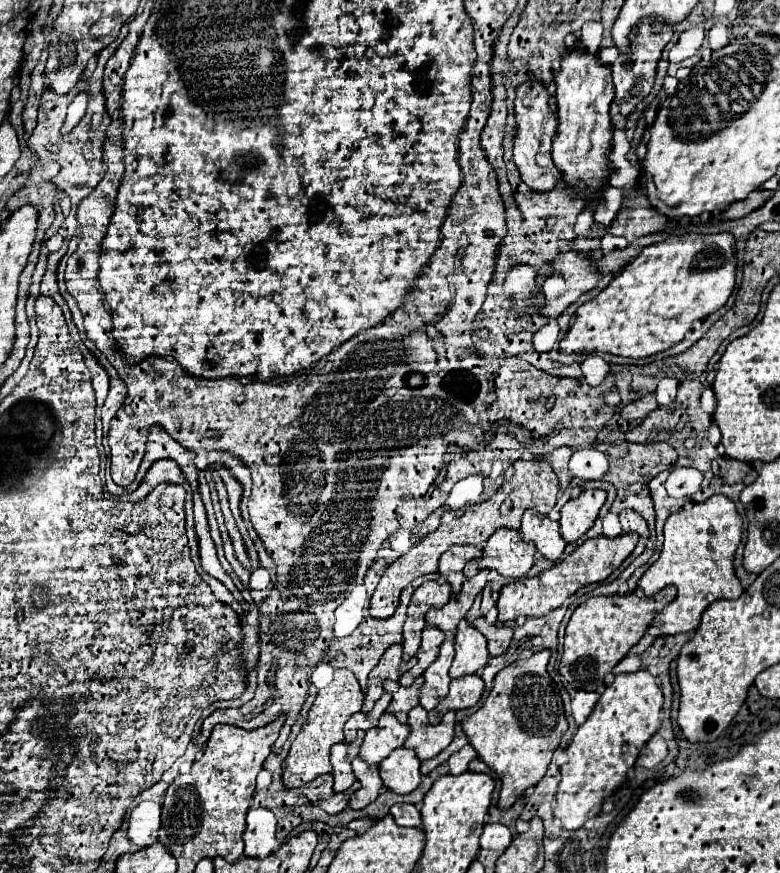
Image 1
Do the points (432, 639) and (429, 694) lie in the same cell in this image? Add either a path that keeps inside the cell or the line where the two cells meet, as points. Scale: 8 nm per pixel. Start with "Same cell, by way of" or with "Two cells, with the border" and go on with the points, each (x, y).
Two cells, with the border (422, 676), (425, 673), (425, 670), (435, 661), (435, 658), (439, 655), (441, 644), (443, 644), (446, 638), (446, 633)

